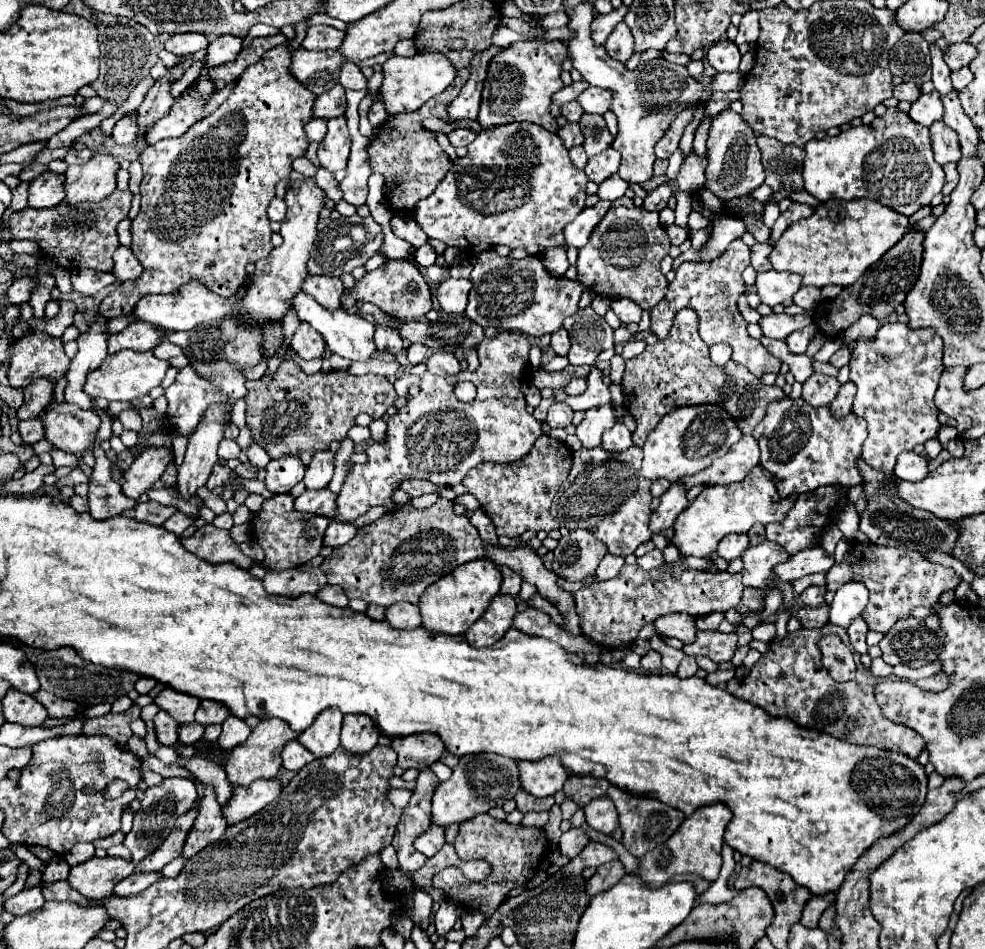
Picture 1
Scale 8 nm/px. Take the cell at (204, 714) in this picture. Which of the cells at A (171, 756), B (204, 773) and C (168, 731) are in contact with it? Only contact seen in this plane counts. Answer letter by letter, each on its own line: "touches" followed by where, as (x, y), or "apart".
A: apart
B: apart
C: apart

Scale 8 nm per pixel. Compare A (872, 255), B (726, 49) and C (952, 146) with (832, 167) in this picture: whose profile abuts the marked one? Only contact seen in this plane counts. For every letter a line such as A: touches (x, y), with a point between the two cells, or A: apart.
A: touches (868, 199)
B: apart
C: touches (932, 149)

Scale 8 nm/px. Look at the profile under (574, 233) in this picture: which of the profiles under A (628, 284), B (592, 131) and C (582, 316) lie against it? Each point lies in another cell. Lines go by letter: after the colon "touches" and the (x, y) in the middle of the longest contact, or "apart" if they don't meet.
A: touches (595, 227)
B: apart
C: apart

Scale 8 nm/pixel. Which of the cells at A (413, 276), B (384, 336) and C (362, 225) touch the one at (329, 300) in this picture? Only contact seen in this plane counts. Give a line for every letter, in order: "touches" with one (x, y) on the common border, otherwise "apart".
A: touches (340, 297)
B: apart
C: touches (325, 275)

